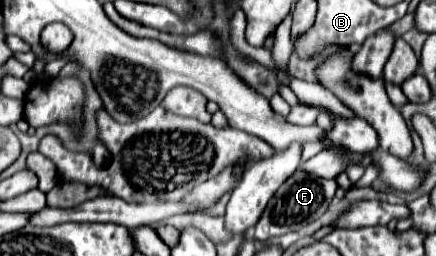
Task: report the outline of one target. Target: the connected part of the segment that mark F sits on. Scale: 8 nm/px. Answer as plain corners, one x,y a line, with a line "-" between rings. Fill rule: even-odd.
300,170
294,172
292,178
282,184
282,188
278,190
278,194
274,194
274,198
270,200
270,206
266,206
266,210
262,214
262,220
256,226
256,234
254,236
258,240
268,240
272,236
282,236
286,232
300,230
310,220
320,218
328,210
334,194
336,194
336,190
338,190
336,180
316,178
316,176
310,176
310,174
300,172

